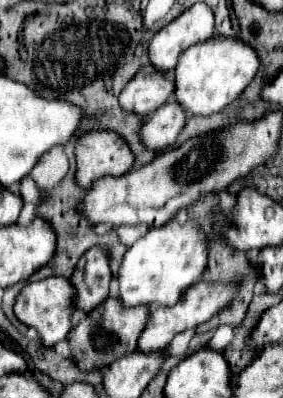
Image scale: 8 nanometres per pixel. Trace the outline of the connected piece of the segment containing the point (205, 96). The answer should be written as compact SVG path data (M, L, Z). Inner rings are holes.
M213 36L181 52L177 66L173 70L173 82L175 82L173 98L181 106L181 110L189 116L215 114L239 98L239 94L255 78L259 66L261 64L257 52L249 44L243 44L241 40L233 38Z

